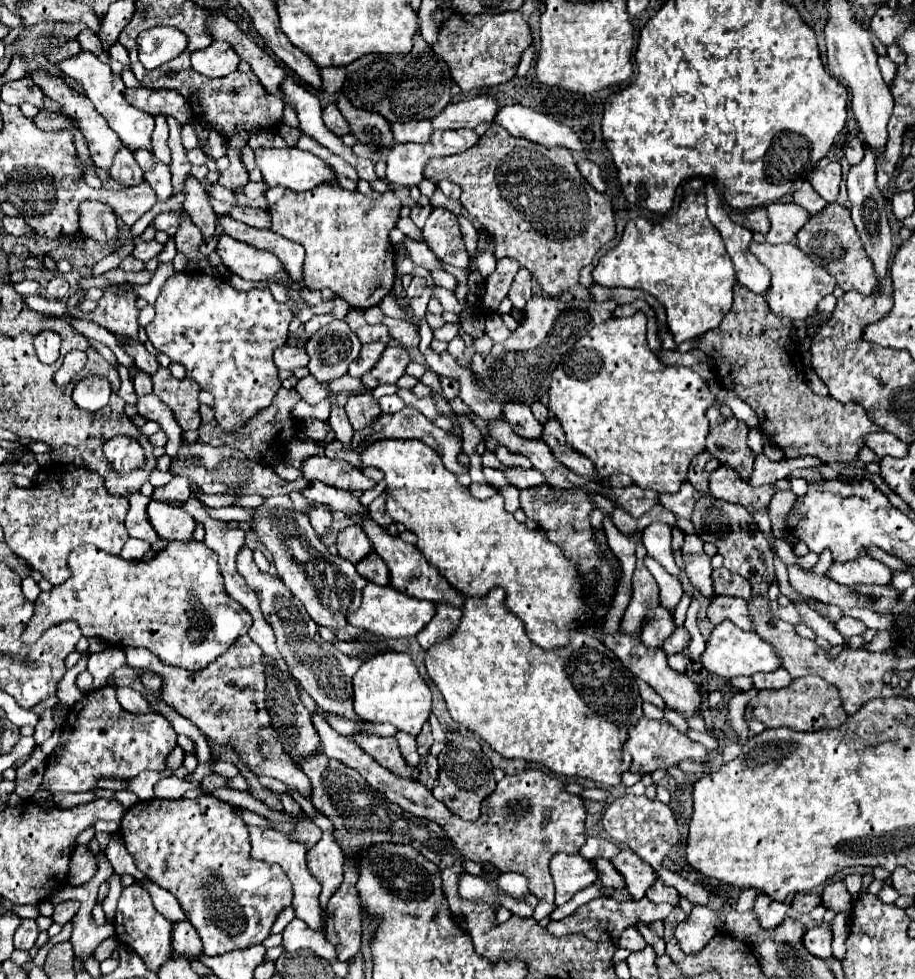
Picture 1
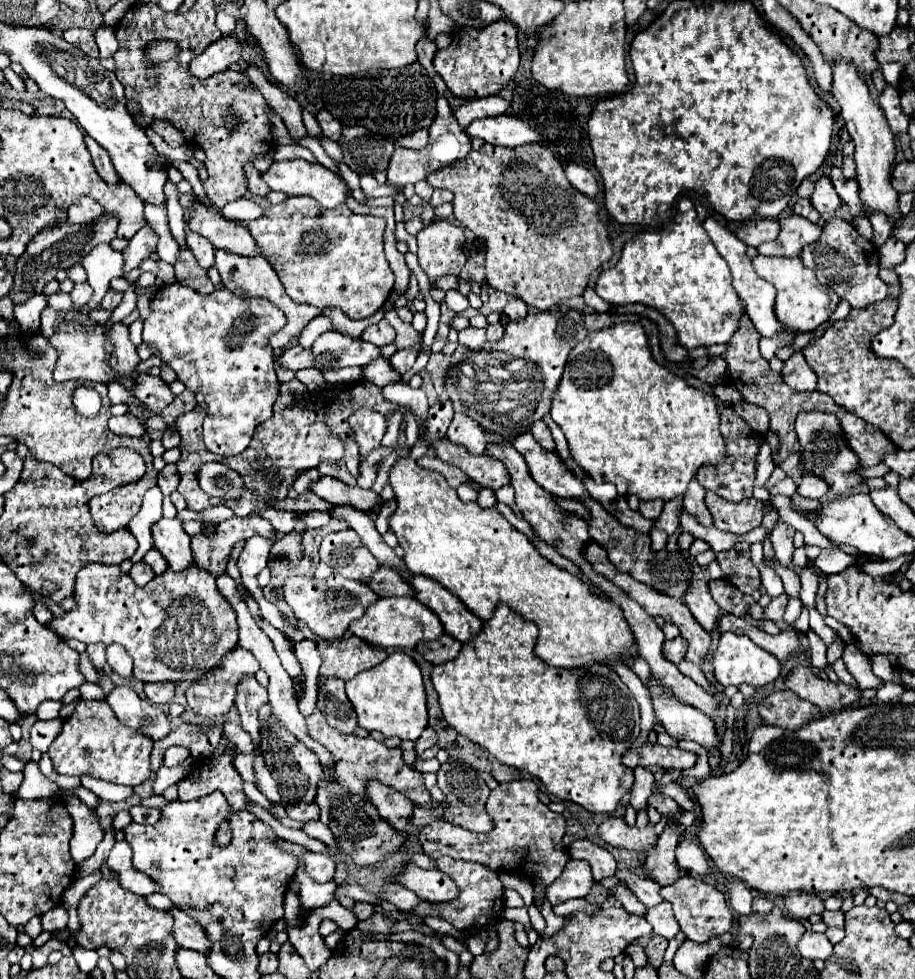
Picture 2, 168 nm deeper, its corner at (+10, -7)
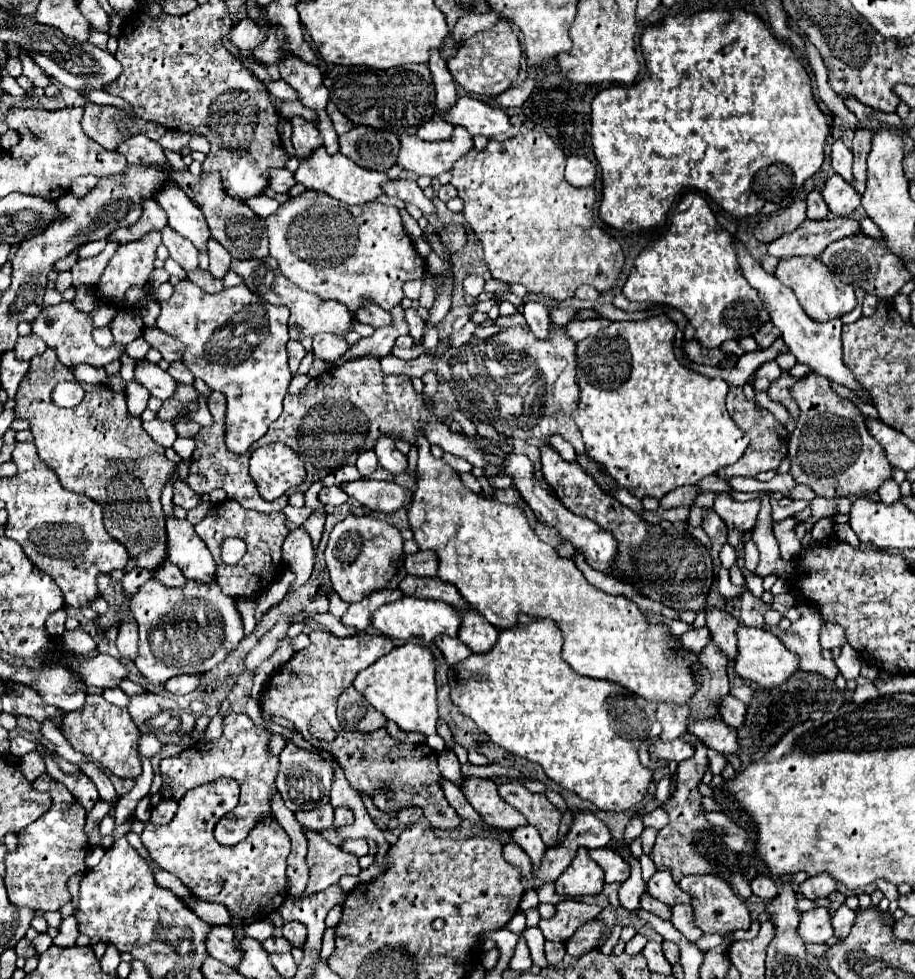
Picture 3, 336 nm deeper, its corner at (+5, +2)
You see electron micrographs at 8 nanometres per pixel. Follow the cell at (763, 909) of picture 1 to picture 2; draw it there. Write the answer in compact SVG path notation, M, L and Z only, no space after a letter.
M756 894L754 904L752 904L752 910L754 910L754 912L768 914L772 908L774 908L774 900L770 900L770 898L768 898L768 896L764 896L764 894Z

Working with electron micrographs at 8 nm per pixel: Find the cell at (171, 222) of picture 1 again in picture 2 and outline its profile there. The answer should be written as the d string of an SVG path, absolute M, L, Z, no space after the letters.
M146 224L144 228L140 228L140 232L136 232L136 236L130 240L130 244L122 250L124 254L124 272L130 272L134 268L138 268L138 264L142 260L146 260L152 252L156 252L156 232L152 232L152 228Z

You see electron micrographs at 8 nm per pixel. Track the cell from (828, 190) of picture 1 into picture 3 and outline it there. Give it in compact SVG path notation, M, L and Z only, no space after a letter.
M831 175L821 193L829 211L837 217L847 217L861 205L861 193L839 175Z

